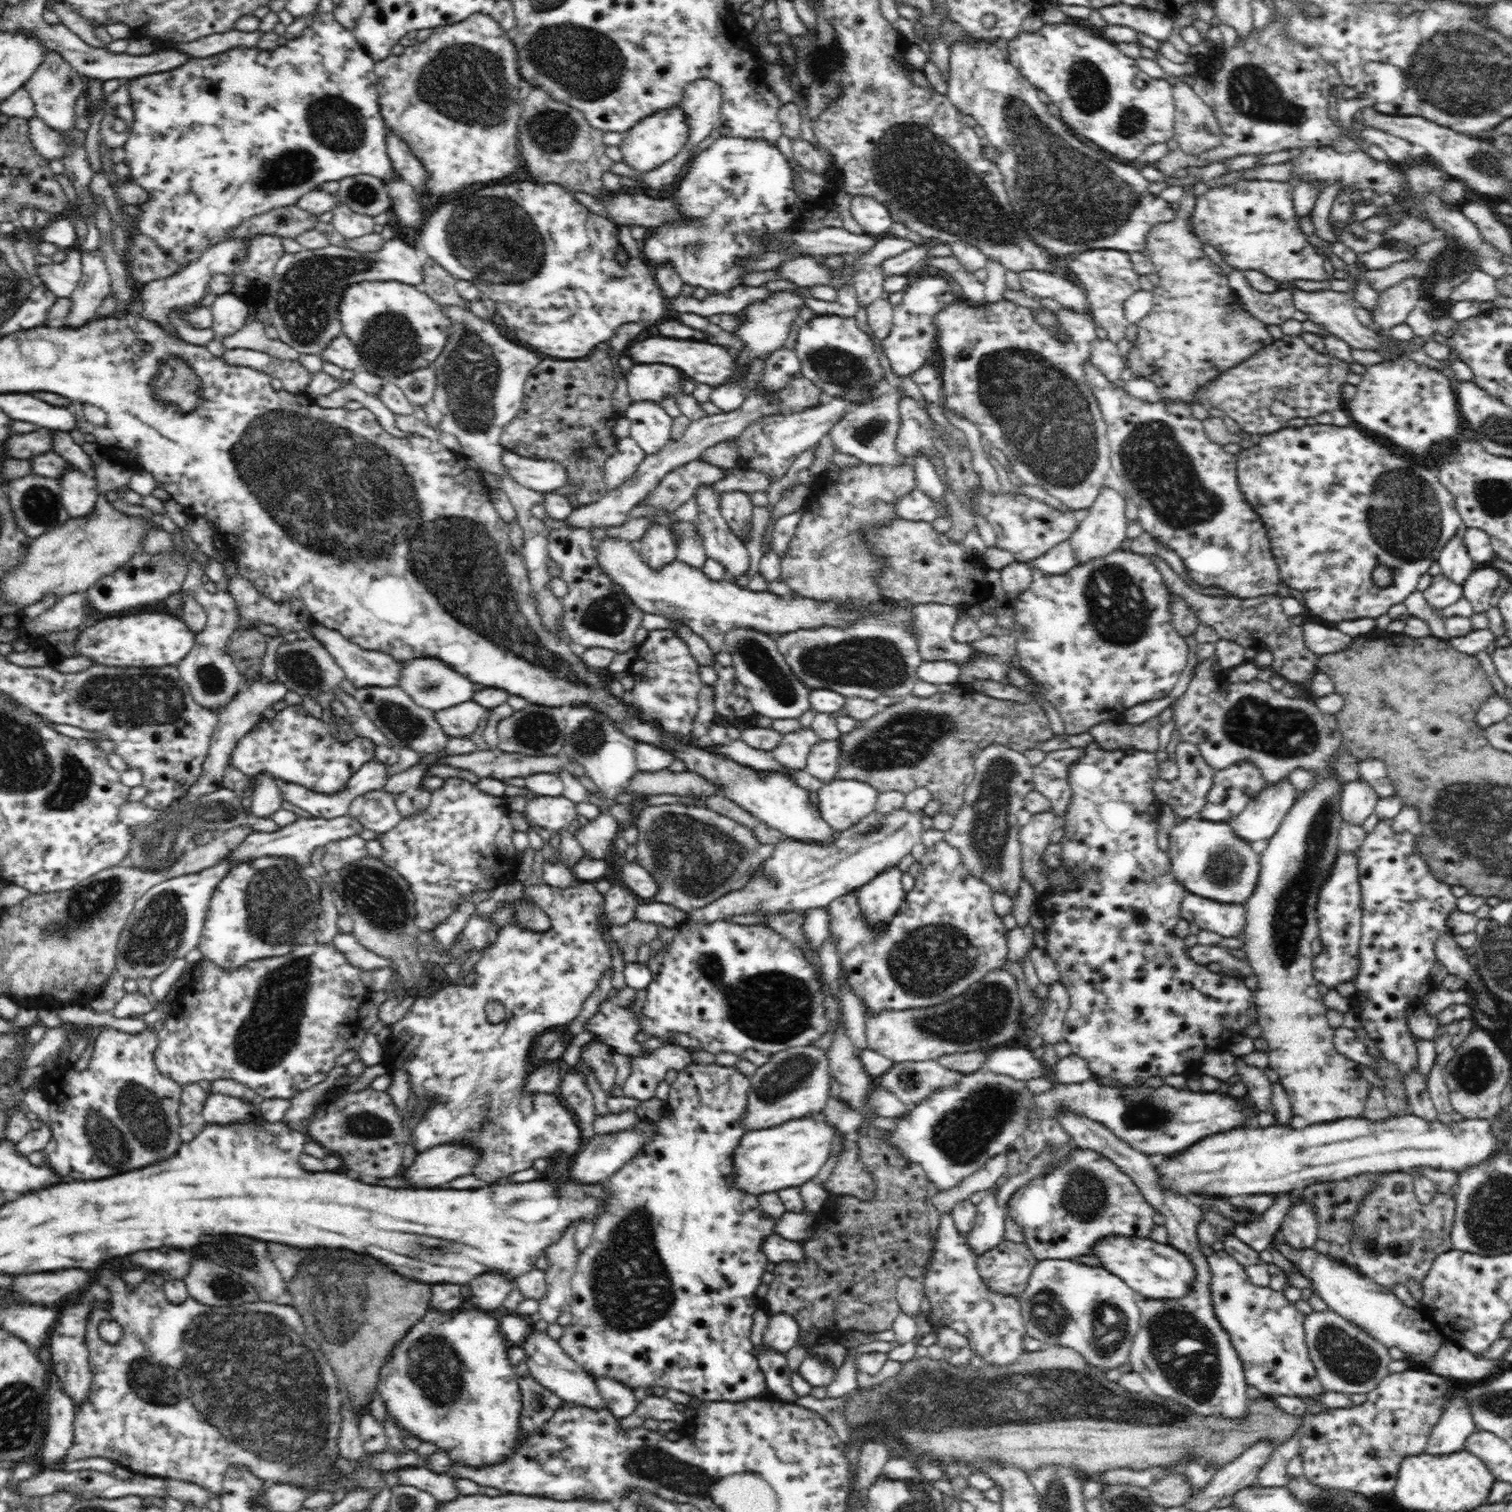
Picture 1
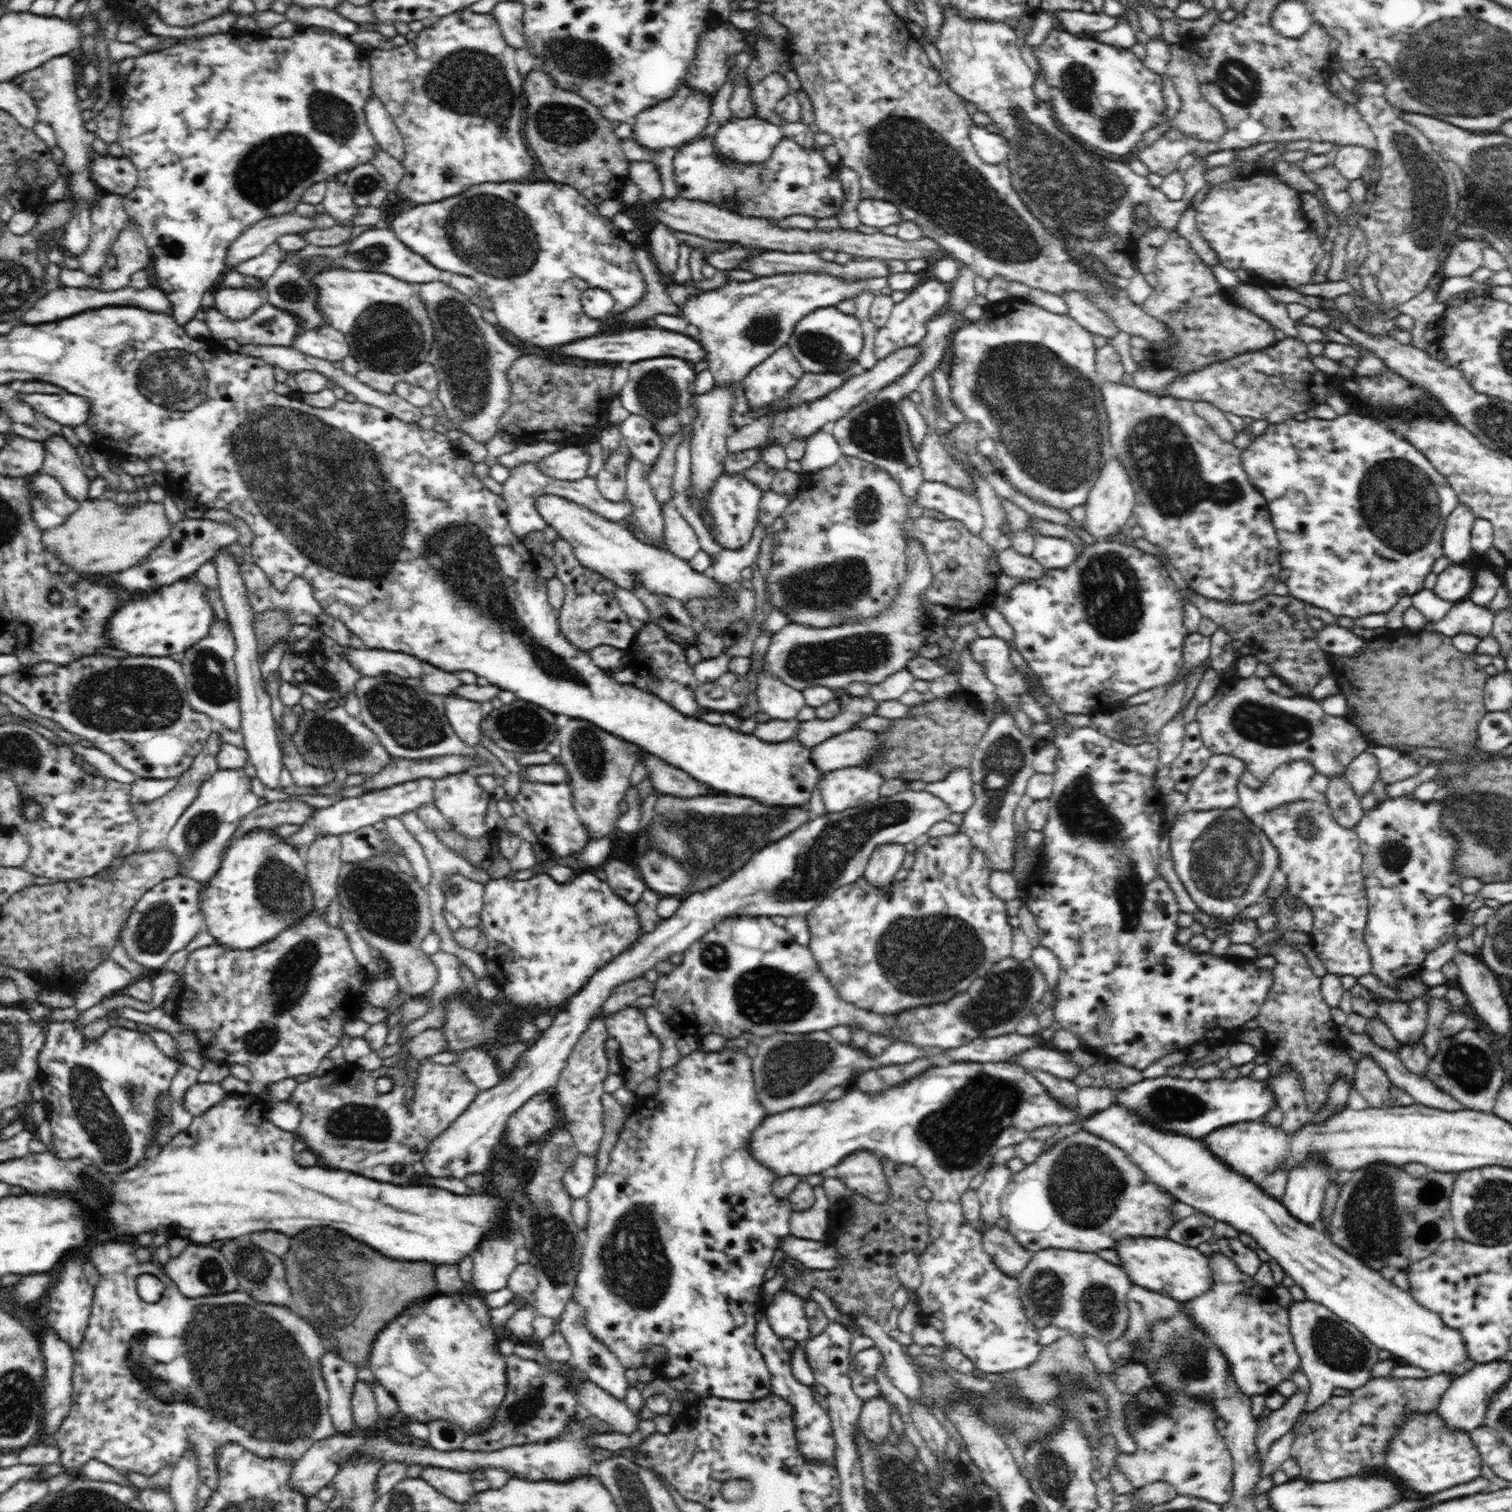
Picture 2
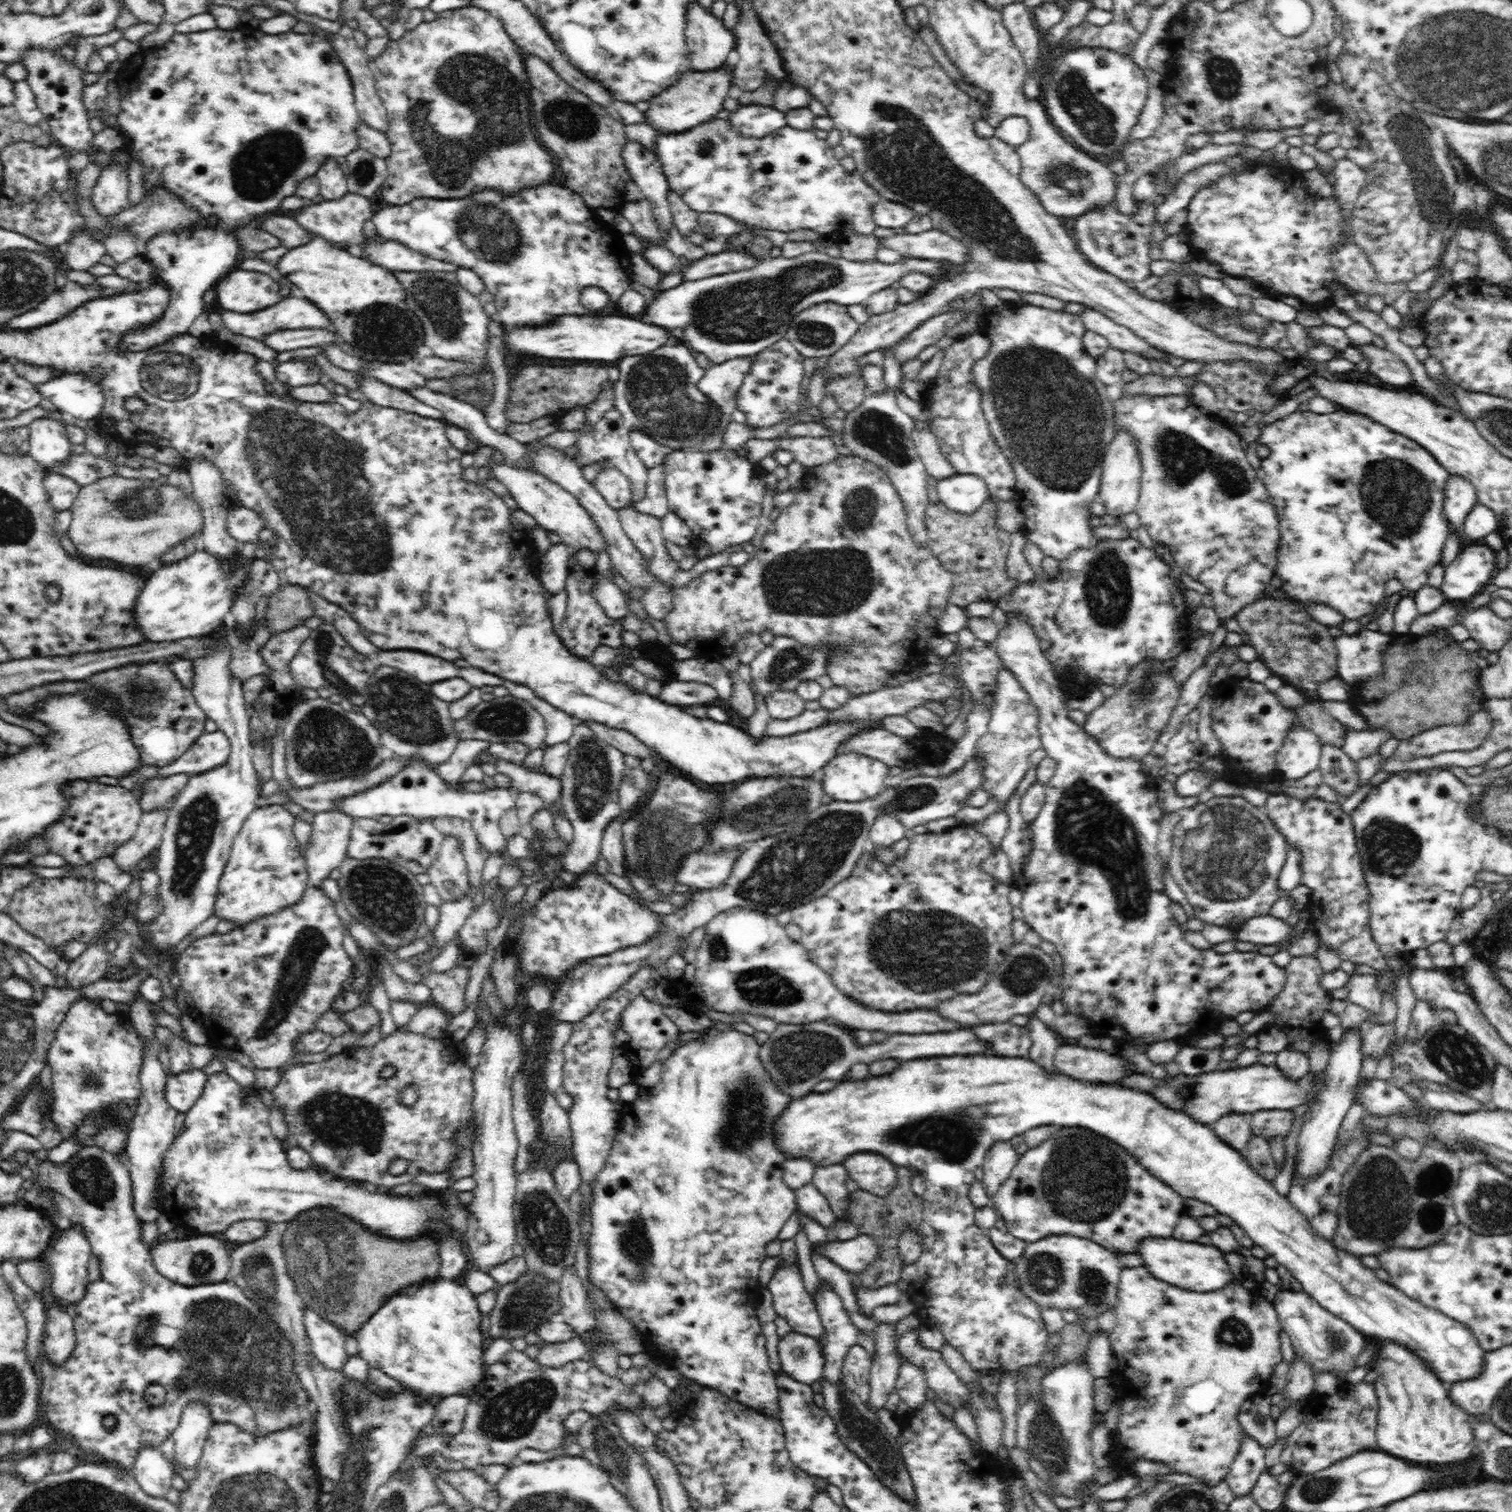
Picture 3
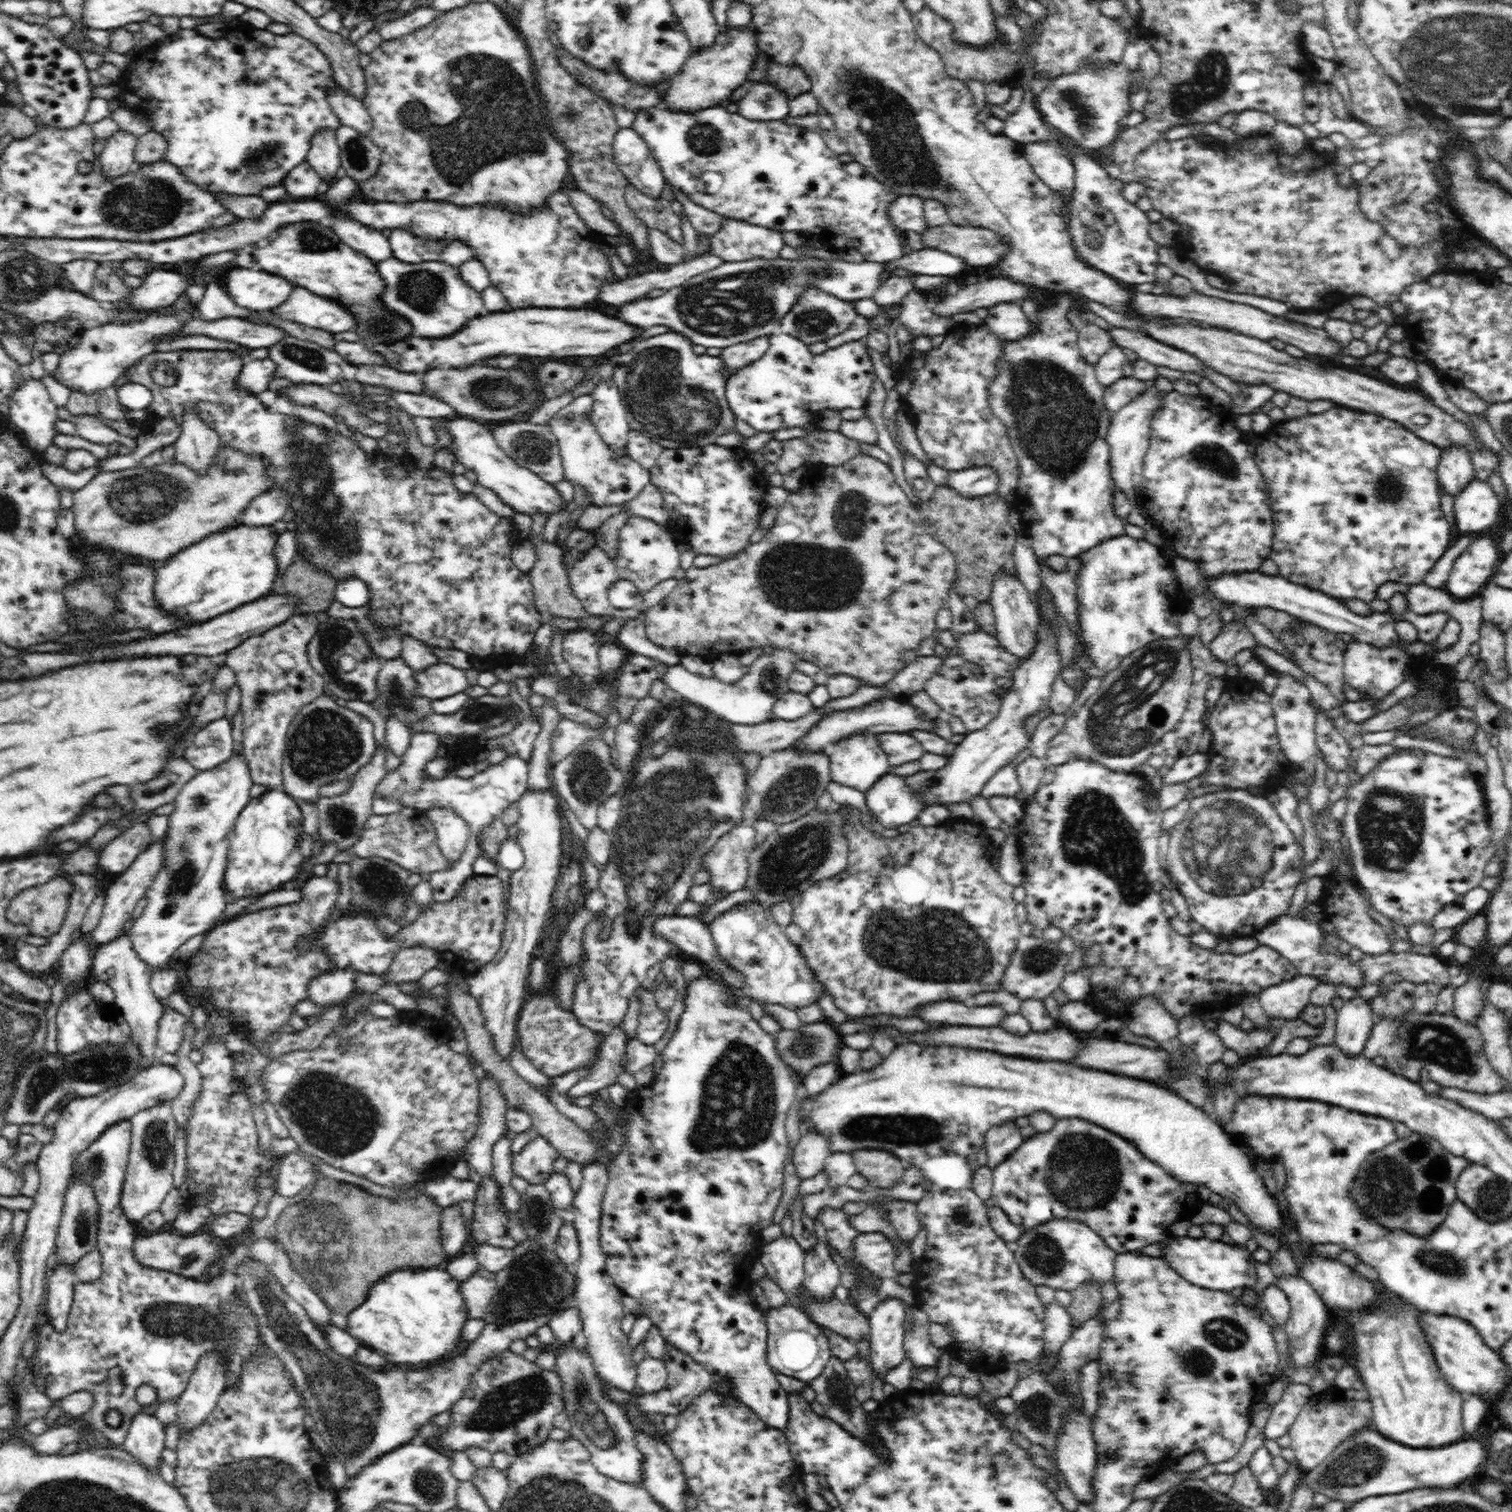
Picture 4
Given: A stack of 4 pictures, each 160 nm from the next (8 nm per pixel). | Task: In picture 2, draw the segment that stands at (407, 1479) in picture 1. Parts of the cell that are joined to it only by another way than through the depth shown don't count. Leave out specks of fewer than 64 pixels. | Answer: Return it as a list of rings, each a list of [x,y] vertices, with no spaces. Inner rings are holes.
[[[424,1467],[419,1477],[454,1502],[463,1503],[475,1492],[471,1483],[474,1476],[465,1472]]]

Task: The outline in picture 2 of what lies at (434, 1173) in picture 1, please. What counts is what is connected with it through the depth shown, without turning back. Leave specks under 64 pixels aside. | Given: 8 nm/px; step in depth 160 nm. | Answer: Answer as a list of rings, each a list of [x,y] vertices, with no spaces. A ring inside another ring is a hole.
[[[906,790],[895,796],[880,797],[876,802],[857,808],[825,812],[814,820],[809,819],[780,840],[754,852],[740,870],[722,880],[718,886],[690,893],[681,900],[672,918],[662,919],[653,932],[642,935],[632,948],[596,970],[588,984],[576,992],[564,1008],[554,1012],[552,1026],[544,1030],[536,1042],[530,1042],[531,1047],[520,1054],[514,1068],[496,1086],[478,1093],[470,1106],[430,1144],[429,1153],[421,1161],[426,1176],[462,1181],[472,1174],[487,1171],[506,1121],[532,1097],[544,1090],[554,1090],[578,1038],[618,985],[643,978],[643,974],[654,969],[657,962],[668,960],[671,954],[683,953],[726,918],[746,915],[805,916],[838,887],[852,884],[862,877],[870,854],[878,846],[888,842],[902,845],[914,843],[918,836],[927,833],[936,822],[947,820],[950,813],[950,808],[942,799],[930,795],[926,790]]]

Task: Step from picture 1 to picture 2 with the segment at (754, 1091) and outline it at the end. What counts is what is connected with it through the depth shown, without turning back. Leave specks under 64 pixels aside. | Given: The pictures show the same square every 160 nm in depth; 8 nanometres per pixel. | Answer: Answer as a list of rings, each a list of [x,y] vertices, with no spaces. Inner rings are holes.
[[[828,1031],[808,1034],[786,1034],[776,1032],[760,1040],[757,1054],[752,1059],[751,1069],[755,1091],[766,1114],[780,1114],[790,1108],[810,1106],[825,1100],[826,1092],[834,1086],[847,1086],[853,1077],[868,1069],[886,1065],[904,1065],[922,1056],[940,1056],[942,1050],[916,1050],[901,1040],[888,1045],[882,1054],[868,1053],[852,1045],[838,1043]]]

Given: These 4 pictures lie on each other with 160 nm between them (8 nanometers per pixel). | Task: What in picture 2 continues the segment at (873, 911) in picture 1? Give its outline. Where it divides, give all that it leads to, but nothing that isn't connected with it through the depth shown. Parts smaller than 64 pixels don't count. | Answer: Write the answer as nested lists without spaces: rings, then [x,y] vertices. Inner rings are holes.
[[[882,844],[878,846],[866,864],[863,877],[874,888],[888,888],[890,884],[897,882],[896,872],[902,868],[906,856],[905,847],[902,844]]]

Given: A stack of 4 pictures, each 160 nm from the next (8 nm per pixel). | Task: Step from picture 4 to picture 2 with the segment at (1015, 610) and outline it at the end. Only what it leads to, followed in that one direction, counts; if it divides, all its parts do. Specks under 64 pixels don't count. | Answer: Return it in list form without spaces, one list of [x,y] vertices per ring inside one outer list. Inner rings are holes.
[[[1038,677],[1034,688],[1028,694],[1049,713],[1051,721],[1048,724],[1053,725],[1056,730],[1056,737],[1051,742],[1058,747],[1058,754],[1054,758],[1056,772],[1053,774],[1053,792],[1049,799],[1051,808],[1048,818],[1046,818],[1046,824],[1041,830],[1041,834],[1044,835],[1041,847],[1043,855],[1040,855],[1037,864],[1032,868],[1032,875],[1027,880],[1027,898],[1024,900],[1024,904],[1036,917],[1041,946],[1052,950],[1059,960],[1058,1000],[1053,1005],[1056,1022],[1060,1024],[1060,1028],[1076,1035],[1079,1046],[1087,1047],[1100,1056],[1104,1054],[1104,1058],[1107,1057],[1109,1060],[1140,1071],[1148,1068],[1166,1054],[1172,1054],[1172,1052],[1186,1054],[1190,1047],[1198,1042],[1207,1044],[1222,1042],[1222,1038],[1228,1030],[1241,1029],[1245,1022],[1254,1020],[1258,1016],[1261,1006],[1270,992],[1273,981],[1272,971],[1256,969],[1252,960],[1244,959],[1234,963],[1227,956],[1214,956],[1211,952],[1198,954],[1192,950],[1189,943],[1181,944],[1176,940],[1175,937],[1179,934],[1176,920],[1181,910],[1174,892],[1158,871],[1158,864],[1162,864],[1162,852],[1158,851],[1158,844],[1162,844],[1163,817],[1168,815],[1166,814],[1167,805],[1163,800],[1164,796],[1156,784],[1156,778],[1162,771],[1157,744],[1144,742],[1139,745],[1126,745],[1108,738],[1108,736],[1102,736],[1094,727],[1088,729],[1070,727],[1065,721],[1066,714],[1056,707],[1056,703],[1050,701],[1050,697],[1044,693]]]

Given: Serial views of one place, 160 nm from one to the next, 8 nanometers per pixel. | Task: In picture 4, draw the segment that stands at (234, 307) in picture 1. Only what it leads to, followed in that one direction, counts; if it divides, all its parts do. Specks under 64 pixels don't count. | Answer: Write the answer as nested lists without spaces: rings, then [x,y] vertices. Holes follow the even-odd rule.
[[[240,267],[225,272],[223,286],[236,305],[258,312],[280,306],[295,288],[289,280],[274,273]]]

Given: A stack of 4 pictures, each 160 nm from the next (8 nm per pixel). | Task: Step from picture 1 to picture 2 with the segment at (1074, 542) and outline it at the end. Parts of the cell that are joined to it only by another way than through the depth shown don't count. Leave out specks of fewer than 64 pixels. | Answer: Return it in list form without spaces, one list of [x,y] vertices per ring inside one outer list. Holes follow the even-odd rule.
[[[1112,456],[1110,461],[1103,464],[1094,486],[1090,489],[1085,504],[1085,519],[1081,526],[1097,541],[1106,541],[1108,536],[1112,536],[1126,526],[1128,518],[1133,514],[1133,509],[1136,508],[1135,495],[1126,469],[1116,459],[1116,456]]]

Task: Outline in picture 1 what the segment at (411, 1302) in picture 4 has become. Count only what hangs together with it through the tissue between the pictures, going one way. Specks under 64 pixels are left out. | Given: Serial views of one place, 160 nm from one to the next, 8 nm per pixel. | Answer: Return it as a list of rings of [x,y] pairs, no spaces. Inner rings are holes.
[[[467,1304],[448,1312],[430,1308],[390,1352],[380,1368],[377,1391],[396,1425],[420,1440],[432,1442],[449,1456],[451,1462],[470,1468],[494,1466],[512,1456],[520,1444],[518,1424],[522,1395],[519,1377],[508,1358],[509,1347],[498,1320],[484,1310]]]

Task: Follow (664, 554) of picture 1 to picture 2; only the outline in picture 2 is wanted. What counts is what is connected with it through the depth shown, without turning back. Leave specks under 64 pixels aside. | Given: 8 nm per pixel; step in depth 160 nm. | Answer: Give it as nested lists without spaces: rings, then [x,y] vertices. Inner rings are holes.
[[[631,456],[626,472],[626,500],[632,503],[632,515],[639,526],[638,530],[648,538],[648,544],[658,547],[662,540],[669,539],[669,534],[662,516],[661,504],[656,501],[646,479],[648,470],[649,465],[644,465]]]

